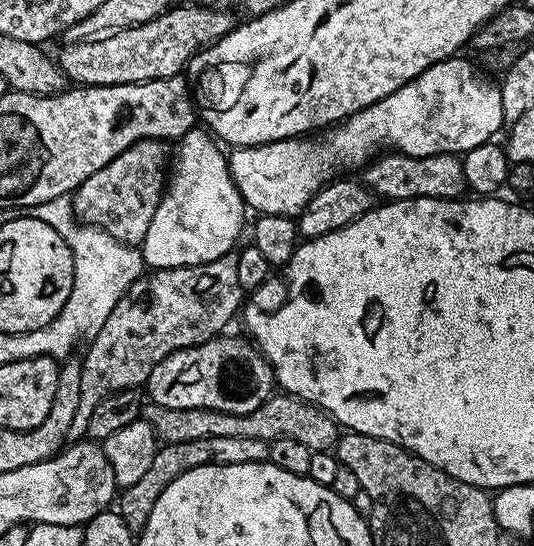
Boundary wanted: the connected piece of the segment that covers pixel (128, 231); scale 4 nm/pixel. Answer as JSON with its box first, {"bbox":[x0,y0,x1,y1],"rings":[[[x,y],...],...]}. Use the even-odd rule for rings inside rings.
{"bbox":[72,138,168,247],"rings":[[[145,138],[132,144],[120,156],[113,158],[100,172],[92,172],[84,184],[80,184],[72,195],[74,215],[78,221],[87,226],[98,226],[108,236],[124,246],[141,247],[144,236],[148,236],[152,216],[158,214],[158,205],[164,197],[164,187],[168,181],[168,150],[167,143],[157,138]]]}

